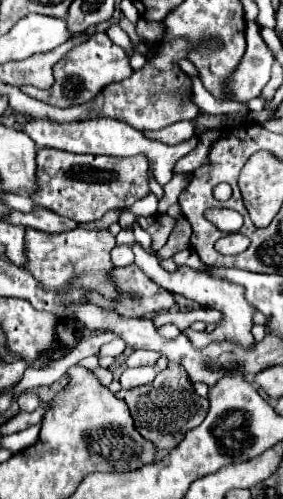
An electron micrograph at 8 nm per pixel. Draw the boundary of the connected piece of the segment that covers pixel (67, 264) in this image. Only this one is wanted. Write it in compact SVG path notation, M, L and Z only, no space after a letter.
M78 227L68 233L50 235L36 229L26 229L26 255L28 255L26 267L44 285L44 289L64 289L70 279L76 279L74 287L96 289L106 299L116 299L118 293L112 281L106 277L106 273L112 269L110 251L114 245L116 239L108 231L86 231Z

